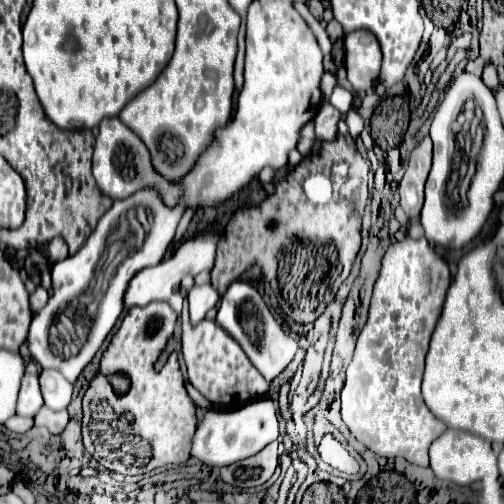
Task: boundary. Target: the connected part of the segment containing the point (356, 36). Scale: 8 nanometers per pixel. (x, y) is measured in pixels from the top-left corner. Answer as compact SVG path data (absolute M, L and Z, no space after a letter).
M364 29L348 33L344 37L344 47L346 47L347 79L354 91L364 90L366 92L365 103L368 110L358 112L363 117L366 126L370 122L375 107L380 102L374 81L378 79L382 51L380 51L376 37Z

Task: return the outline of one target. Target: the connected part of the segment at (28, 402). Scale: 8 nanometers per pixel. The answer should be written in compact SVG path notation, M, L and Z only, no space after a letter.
M26 373L22 379L22 389L20 389L20 397L18 397L18 415L34 417L42 409L42 405L44 405L44 401L40 395L38 375Z

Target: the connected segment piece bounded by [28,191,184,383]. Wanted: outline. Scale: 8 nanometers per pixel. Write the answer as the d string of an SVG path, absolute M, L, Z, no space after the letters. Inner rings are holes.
M154 191L134 193L124 201L114 201L76 255L52 265L52 295L48 297L48 303L34 313L28 329L30 355L44 369L60 371L70 383L78 381L84 367L94 359L124 309L128 279L132 279L136 271L162 261L182 213L184 209L180 209L180 205L176 209L164 207ZM140 209L142 215L138 215ZM56 317L78 319L80 327L84 327L88 343L84 343L84 351L80 351L80 355L72 355L72 359L56 359L56 353L52 351L52 329Z

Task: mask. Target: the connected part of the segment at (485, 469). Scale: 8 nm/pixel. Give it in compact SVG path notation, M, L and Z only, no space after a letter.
M448 429L430 445L430 467L436 477L448 479L456 485L472 485L474 481L480 481L484 477L498 479L496 455L490 447L490 441L456 429Z

